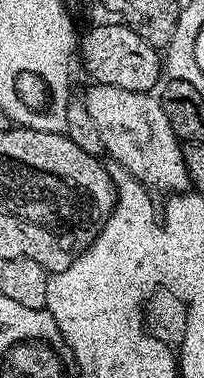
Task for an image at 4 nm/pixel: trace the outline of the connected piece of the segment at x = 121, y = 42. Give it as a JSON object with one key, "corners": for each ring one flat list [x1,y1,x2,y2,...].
{"corners":[[108,20,105,26,92,26,85,34,83,31,78,42,78,62,84,65,95,85,126,88,126,92,147,94,155,91,162,78,161,51,142,40,120,20]]}

